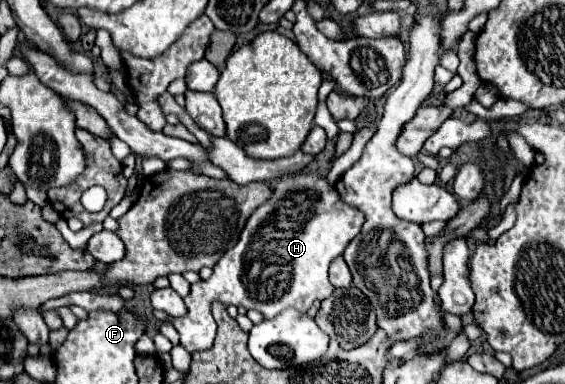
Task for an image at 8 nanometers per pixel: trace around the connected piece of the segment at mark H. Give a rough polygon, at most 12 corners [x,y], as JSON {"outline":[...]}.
{"outline":[[325,175],[279,179],[171,321],[213,347],[213,301],[307,313],[365,215]]}

